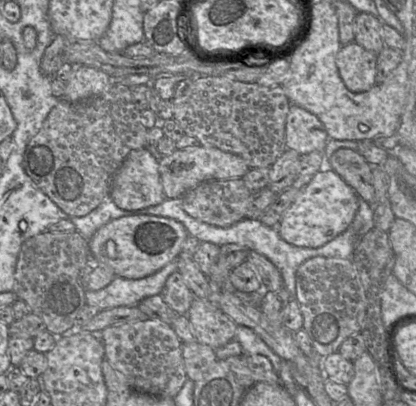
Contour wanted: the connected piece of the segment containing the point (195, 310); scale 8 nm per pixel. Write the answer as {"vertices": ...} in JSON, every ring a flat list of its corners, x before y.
{"vertices":[[194,300,186,316,199,343,215,349,236,340,238,325,210,301]]}

